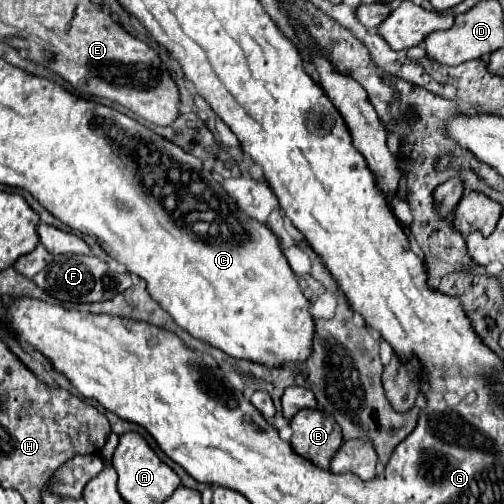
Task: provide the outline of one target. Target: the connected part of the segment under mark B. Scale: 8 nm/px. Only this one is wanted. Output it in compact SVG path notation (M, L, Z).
M300 410L292 420L292 448L312 464L328 470L332 456L342 444L342 430L332 416L320 410Z

